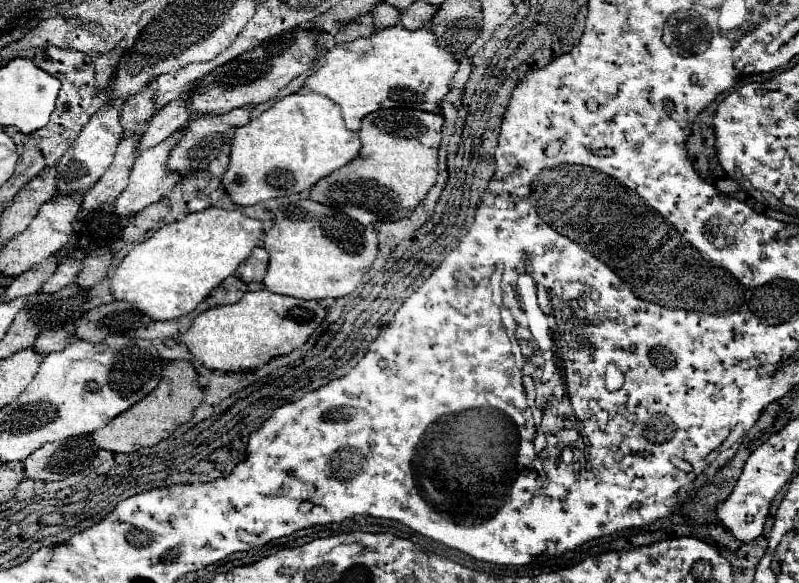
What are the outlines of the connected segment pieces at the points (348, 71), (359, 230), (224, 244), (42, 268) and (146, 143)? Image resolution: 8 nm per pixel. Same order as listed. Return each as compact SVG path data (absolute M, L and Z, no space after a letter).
M392 26L384 30L376 30L370 38L358 38L354 42L342 44L326 52L326 66L320 66L304 84L306 90L320 92L334 100L344 116L346 128L360 130L362 118L370 112L376 112L380 108L420 108L426 112L440 112L440 104L444 96L450 92L454 84L454 74L458 70L458 58L448 50L438 46L434 32L428 28L408 30Z
M298 200L296 204L278 208L274 226L266 232L262 246L270 254L270 266L264 276L264 286L270 292L322 300L354 292L362 280L362 270L356 264L364 262L364 270L372 264L378 254L378 236L374 226L362 226L330 206L314 200Z
M206 208L188 214L184 220L164 224L150 238L132 248L112 276L116 300L132 302L152 320L174 320L190 314L210 292L222 284L260 246L262 222L248 218L240 210Z
M48 258L44 260L42 264L34 266L32 270L20 274L14 278L14 282L10 284L10 288L6 290L6 300L14 300L14 298L20 298L20 296L32 296L36 292L40 292L42 284L54 274L58 266L58 258Z
M182 94L178 100L170 102L170 108L162 108L158 110L158 114L154 114L154 118L150 120L138 150L146 150L154 144L160 144L164 138L168 138L172 132L176 132L178 128L182 128L188 120L190 120L190 112L186 112L186 94Z

